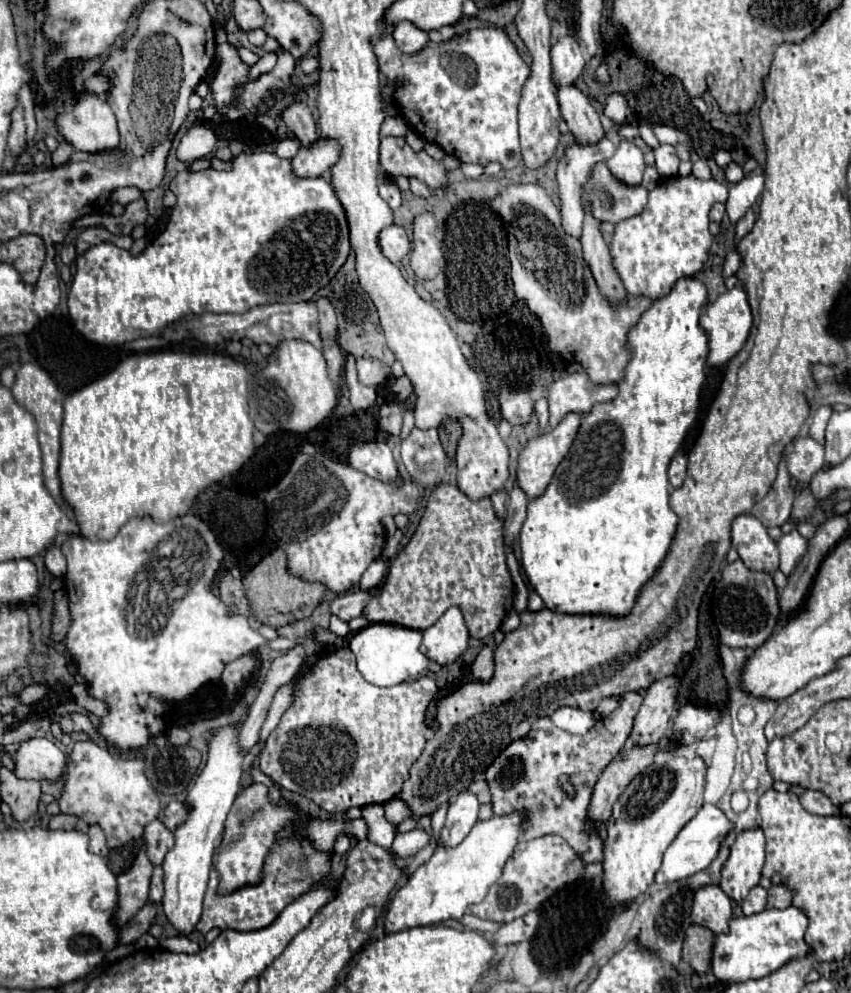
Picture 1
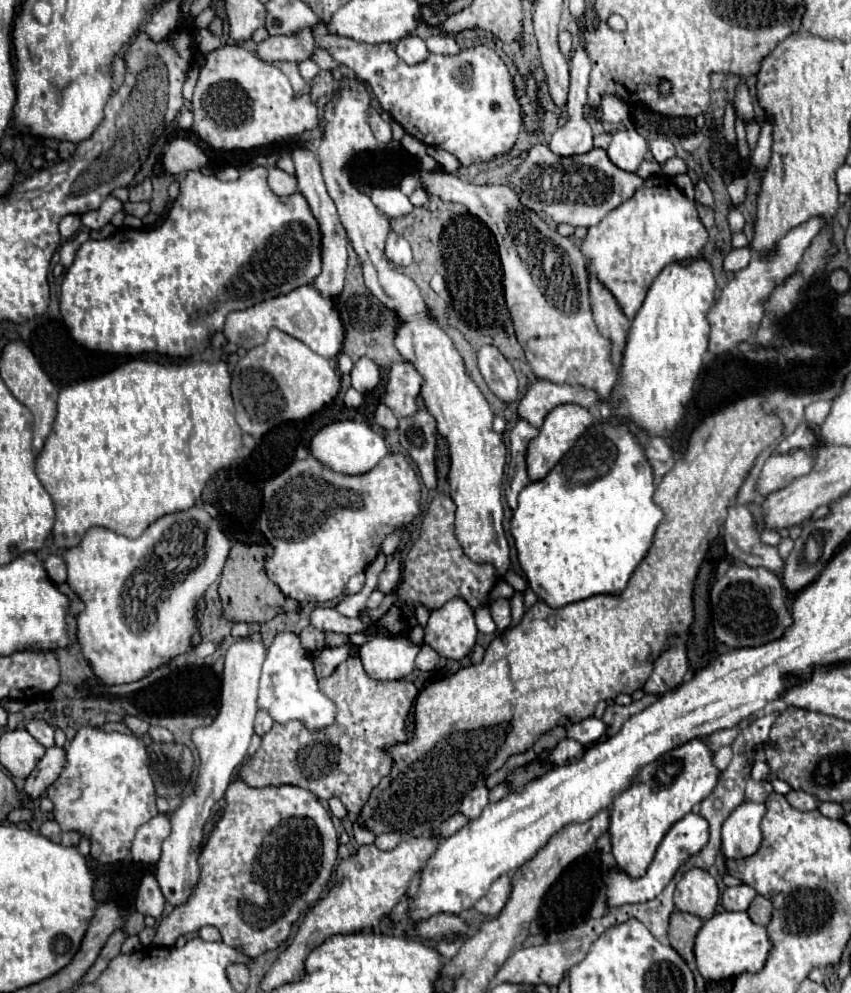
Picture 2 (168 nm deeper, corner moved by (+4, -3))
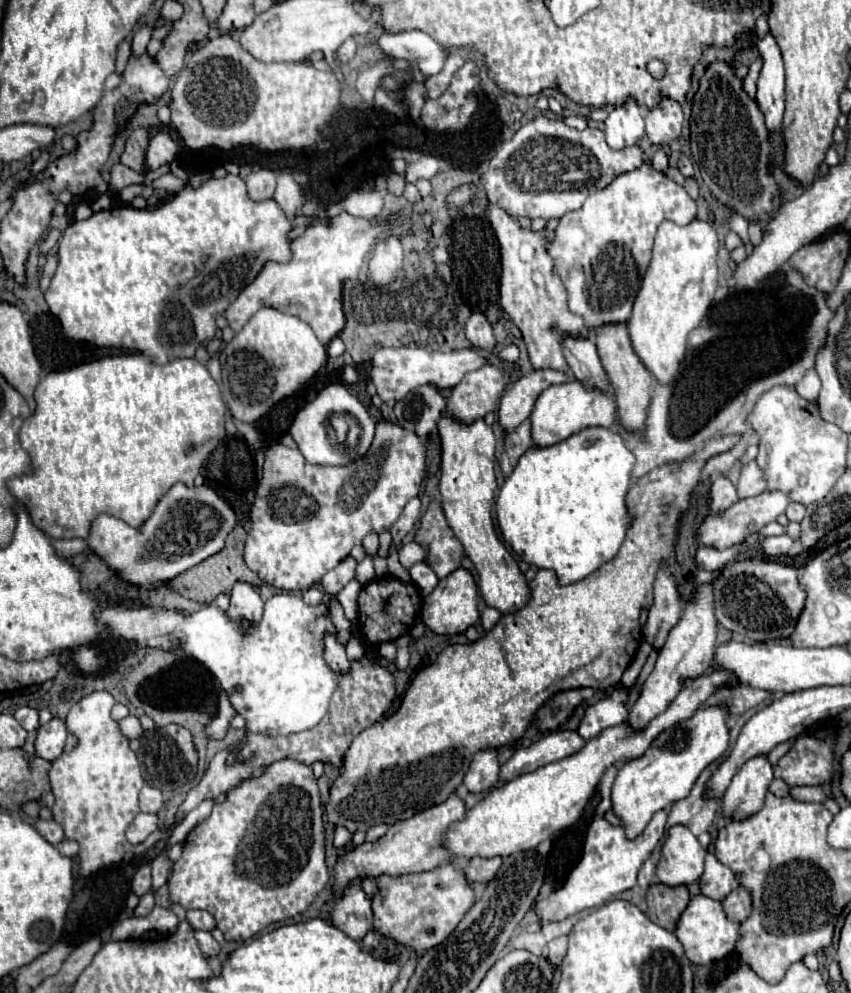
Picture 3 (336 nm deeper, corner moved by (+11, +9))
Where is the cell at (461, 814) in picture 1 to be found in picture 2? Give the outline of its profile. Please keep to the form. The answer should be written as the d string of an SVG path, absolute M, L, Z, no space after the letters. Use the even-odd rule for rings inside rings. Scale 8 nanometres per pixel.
M485 786L471 790L471 792L463 798L463 802L461 802L461 806L459 806L459 814L465 814L467 820L479 818L479 816L481 816L481 810L487 806L487 794L489 794L489 790L487 790Z

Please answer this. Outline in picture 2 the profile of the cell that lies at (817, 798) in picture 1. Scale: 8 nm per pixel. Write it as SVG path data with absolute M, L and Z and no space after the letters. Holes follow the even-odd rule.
M791 790L785 798L787 798L787 802L789 802L793 808L797 808L797 810L801 810L801 812L817 810L817 806L819 806L819 800L813 798L813 794L805 794L803 790Z

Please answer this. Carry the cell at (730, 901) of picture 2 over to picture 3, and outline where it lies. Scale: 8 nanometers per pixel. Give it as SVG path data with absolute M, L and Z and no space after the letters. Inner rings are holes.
M706 854L706 870L700 876L700 892L714 900L724 900L734 888L738 888L736 876L728 866L718 862L714 854Z

